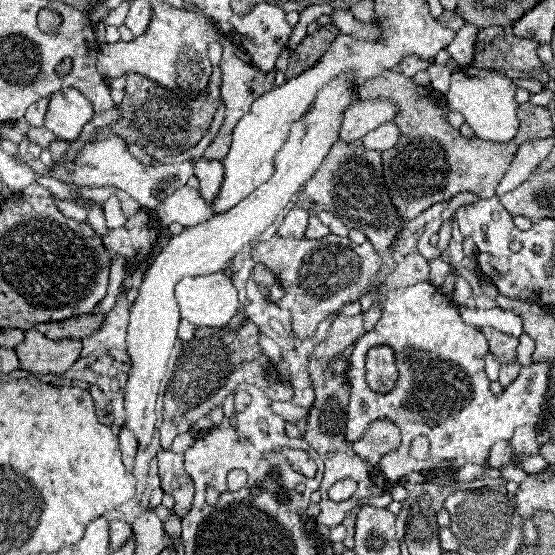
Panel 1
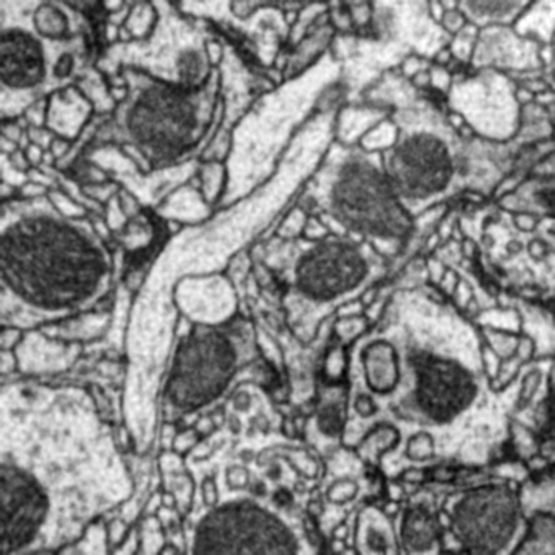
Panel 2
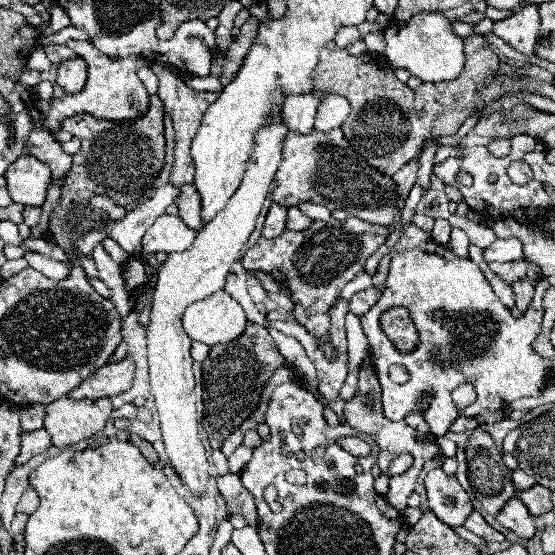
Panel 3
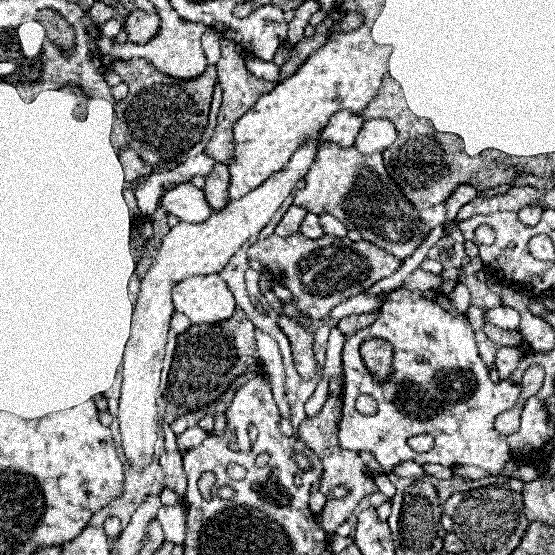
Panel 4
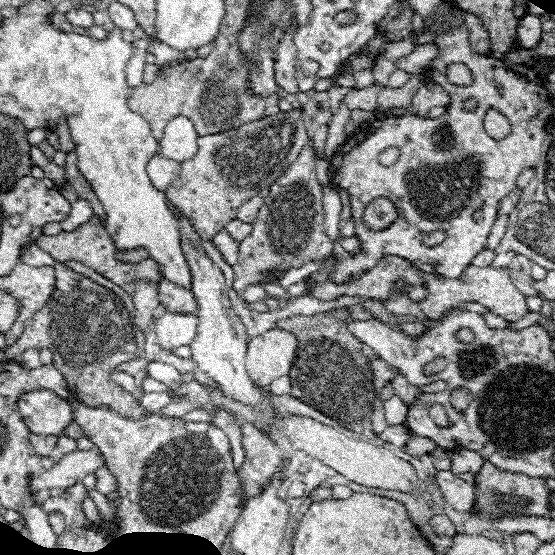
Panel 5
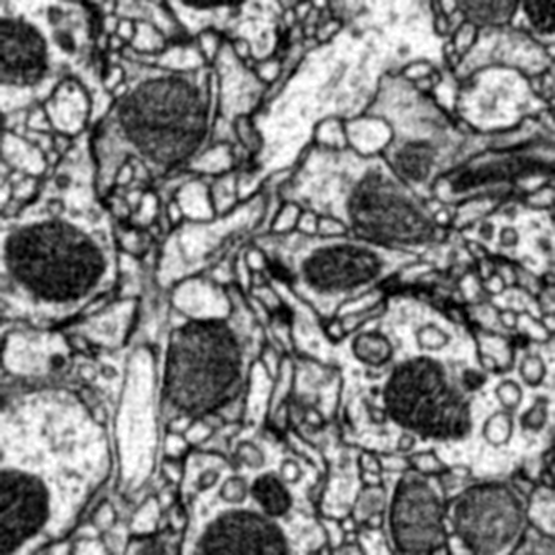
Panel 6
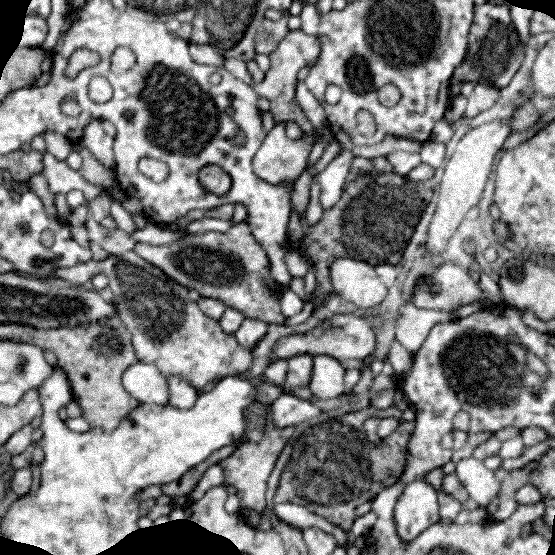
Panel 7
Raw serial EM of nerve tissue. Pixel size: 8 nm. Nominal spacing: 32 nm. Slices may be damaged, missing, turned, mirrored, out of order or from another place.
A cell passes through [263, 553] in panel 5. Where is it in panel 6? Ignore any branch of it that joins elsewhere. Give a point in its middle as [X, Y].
[26, 354]

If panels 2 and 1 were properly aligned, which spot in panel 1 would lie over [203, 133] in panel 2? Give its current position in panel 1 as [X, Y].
[203, 133]

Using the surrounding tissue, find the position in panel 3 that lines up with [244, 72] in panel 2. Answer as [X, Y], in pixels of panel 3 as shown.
[185, 91]

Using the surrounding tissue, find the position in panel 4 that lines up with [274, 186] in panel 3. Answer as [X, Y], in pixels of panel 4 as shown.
[301, 189]

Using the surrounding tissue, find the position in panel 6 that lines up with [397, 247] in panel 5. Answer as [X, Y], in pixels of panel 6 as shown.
[349, 378]

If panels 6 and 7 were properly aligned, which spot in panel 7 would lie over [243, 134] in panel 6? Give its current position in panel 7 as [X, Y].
[261, 424]

